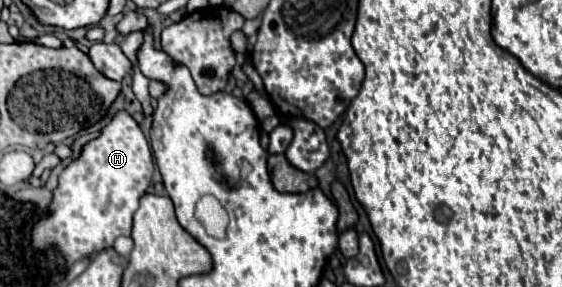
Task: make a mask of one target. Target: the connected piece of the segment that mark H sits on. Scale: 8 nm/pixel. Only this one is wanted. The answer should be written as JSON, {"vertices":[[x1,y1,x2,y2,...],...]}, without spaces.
{"vertices":[[126,111,118,113,110,125,104,127,102,135,90,141,82,155,62,171,58,187,54,189,50,215,32,229,34,249,58,247,68,265,72,265,84,255,112,247,116,237,130,235,132,215,152,183,152,173,154,161,144,133]]}

